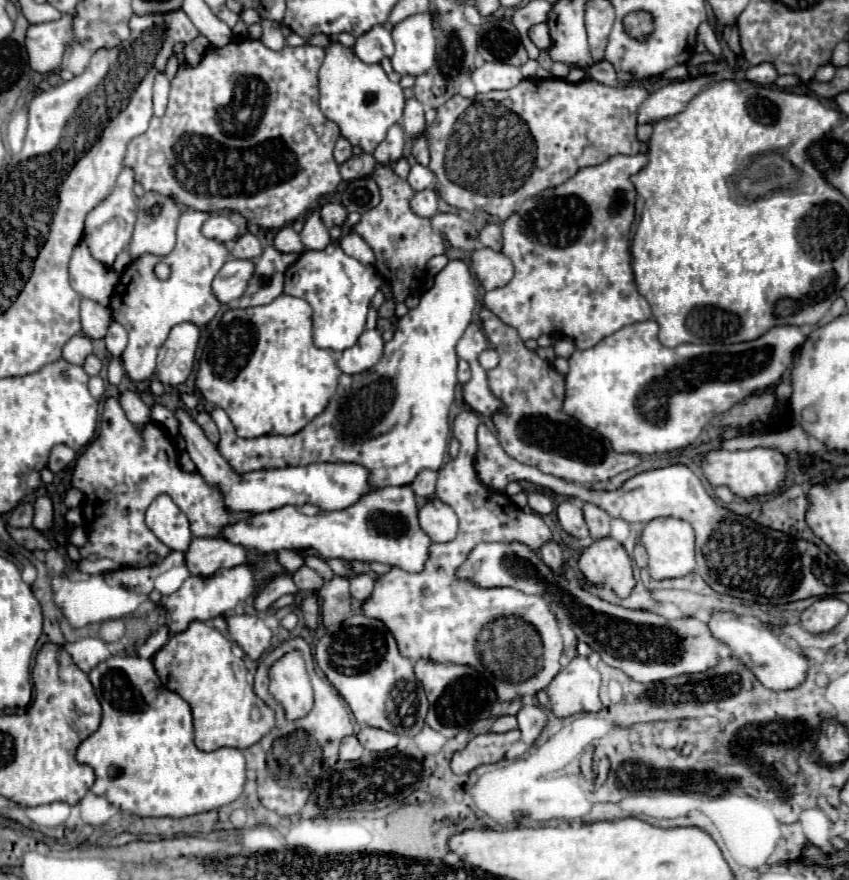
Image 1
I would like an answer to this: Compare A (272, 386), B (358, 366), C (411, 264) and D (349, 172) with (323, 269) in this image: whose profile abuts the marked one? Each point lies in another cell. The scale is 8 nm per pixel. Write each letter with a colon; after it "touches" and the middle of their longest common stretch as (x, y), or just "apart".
A: touches (311, 320)
B: touches (355, 342)
C: touches (378, 273)
D: apart

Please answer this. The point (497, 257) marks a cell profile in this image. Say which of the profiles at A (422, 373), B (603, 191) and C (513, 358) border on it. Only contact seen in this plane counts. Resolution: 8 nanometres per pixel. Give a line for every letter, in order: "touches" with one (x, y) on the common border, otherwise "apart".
A: touches (473, 275)
B: touches (513, 272)
C: apart

